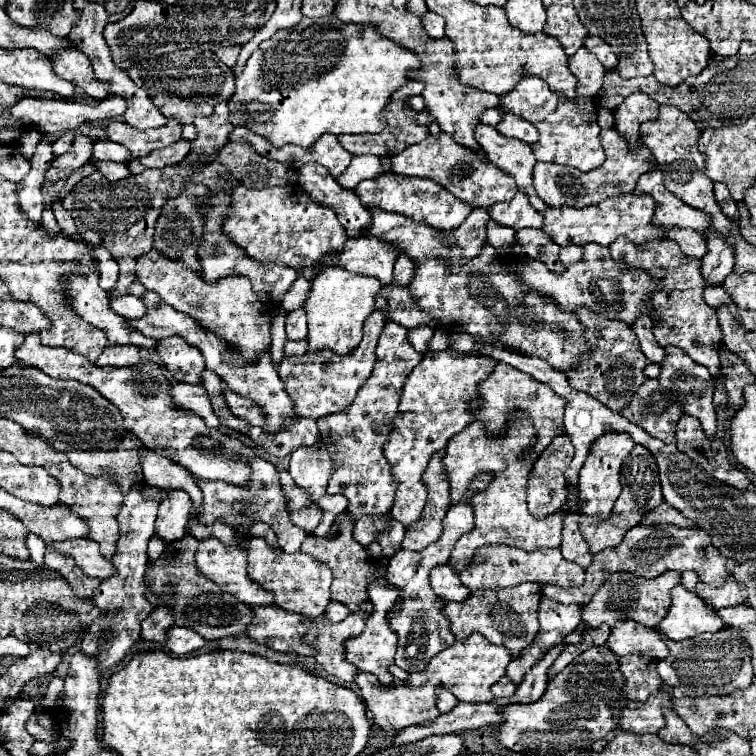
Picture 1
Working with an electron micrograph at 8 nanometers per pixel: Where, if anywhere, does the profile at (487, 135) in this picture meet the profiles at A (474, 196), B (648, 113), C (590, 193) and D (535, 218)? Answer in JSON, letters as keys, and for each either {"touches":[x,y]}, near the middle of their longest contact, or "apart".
{"A":{"touches":[506,173]},"B":"apart","C":{"touches":[536,190]},"D":{"touches":[529,201]}}

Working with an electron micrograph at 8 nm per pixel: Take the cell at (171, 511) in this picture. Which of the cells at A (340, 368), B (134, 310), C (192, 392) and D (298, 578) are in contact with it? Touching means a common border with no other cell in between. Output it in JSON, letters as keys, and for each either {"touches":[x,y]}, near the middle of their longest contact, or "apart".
{"A":"apart","B":"apart","C":"apart","D":"apart"}

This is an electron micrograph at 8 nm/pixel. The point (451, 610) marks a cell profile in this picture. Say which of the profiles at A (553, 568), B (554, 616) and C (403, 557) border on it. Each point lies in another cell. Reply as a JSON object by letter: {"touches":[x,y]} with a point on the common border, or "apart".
{"A":{"touches":[508,586]},"B":{"touches":[536,632]},"C":{"touches":[447,620]}}

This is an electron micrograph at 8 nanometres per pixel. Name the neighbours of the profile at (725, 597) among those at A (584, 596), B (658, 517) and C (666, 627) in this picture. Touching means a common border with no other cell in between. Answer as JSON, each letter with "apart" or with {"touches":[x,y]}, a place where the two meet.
{"A":{"touches":[716,586]},"B":"apart","C":{"touches":[705,601]}}

